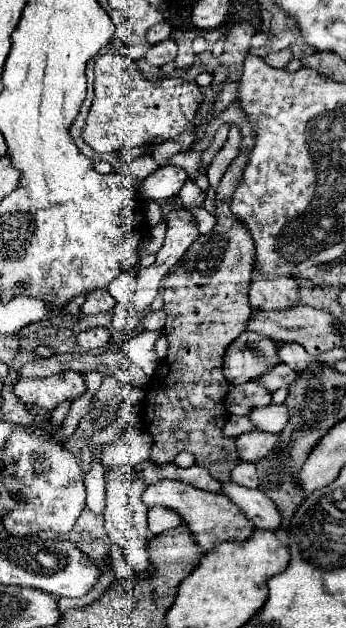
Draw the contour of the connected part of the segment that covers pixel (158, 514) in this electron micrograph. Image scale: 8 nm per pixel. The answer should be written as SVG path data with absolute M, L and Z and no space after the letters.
M151 507L149 515L147 515L147 521L149 521L149 529L155 535L161 535L167 529L179 527L183 523L183 519L169 507Z

